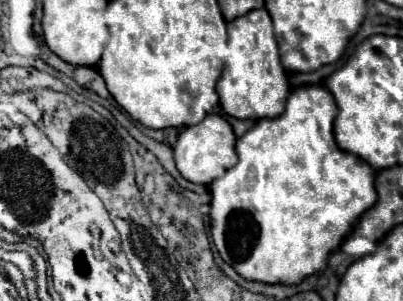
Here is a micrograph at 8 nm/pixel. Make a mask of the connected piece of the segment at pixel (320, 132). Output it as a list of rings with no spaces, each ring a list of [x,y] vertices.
[[[303,85],[303,87],[295,89],[287,99],[287,107],[285,107],[281,117],[258,120],[253,129],[249,129],[243,137],[237,139],[237,155],[239,155],[237,165],[227,169],[227,173],[223,177],[215,179],[209,185],[211,187],[211,235],[213,235],[213,243],[219,251],[219,255],[223,257],[223,261],[233,265],[233,269],[239,275],[243,275],[245,279],[261,281],[261,283],[289,283],[289,285],[295,285],[295,283],[303,281],[307,275],[313,275],[313,273],[325,269],[327,255],[341,245],[341,241],[347,237],[347,233],[357,223],[361,213],[377,201],[377,191],[375,191],[375,185],[373,185],[375,171],[365,161],[361,161],[361,157],[341,151],[337,147],[335,139],[333,139],[333,119],[335,119],[335,115],[337,115],[337,105],[335,105],[333,95],[327,89],[323,89],[319,85]]]

